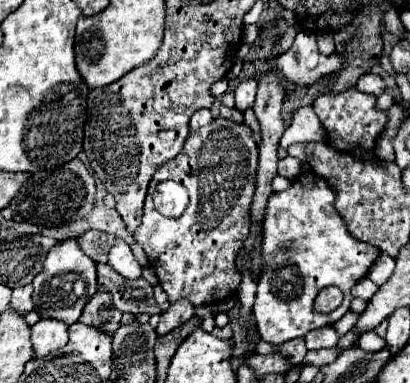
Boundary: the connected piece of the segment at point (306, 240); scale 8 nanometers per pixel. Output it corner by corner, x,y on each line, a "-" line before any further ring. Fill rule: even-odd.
308,172
298,176
288,190
276,192
268,200
262,242
266,266
258,282
252,312
262,340
272,346
280,346
292,338
304,338
310,330
338,322
350,308
352,286
360,278
366,278
370,266
380,256
372,244
350,236
344,220
334,210
334,198
330,186
-
326,286
338,286
344,292
344,302
332,314
316,314
312,310
314,298

